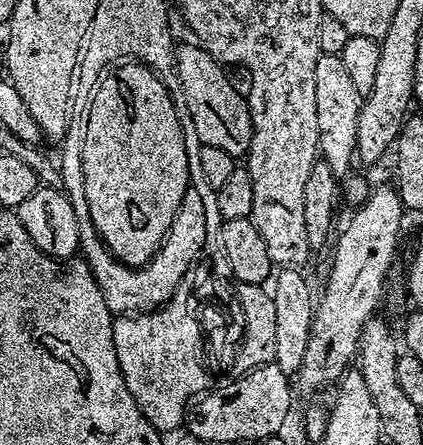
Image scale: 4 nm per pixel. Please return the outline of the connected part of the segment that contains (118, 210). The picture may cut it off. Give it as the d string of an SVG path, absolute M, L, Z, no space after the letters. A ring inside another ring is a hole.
M119 62L113 70L101 76L92 92L86 113L86 135L82 139L82 188L96 233L122 263L129 267L144 267L162 247L169 226L191 187L189 157L166 86L146 64Z

